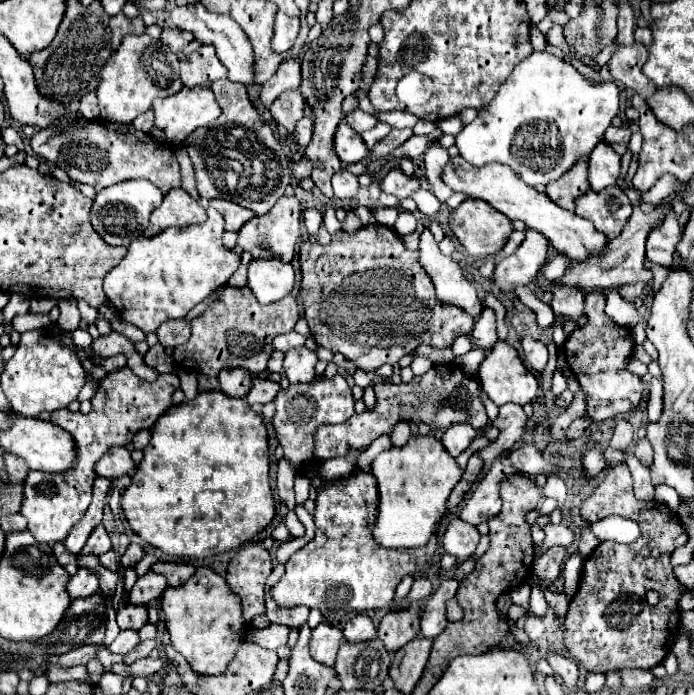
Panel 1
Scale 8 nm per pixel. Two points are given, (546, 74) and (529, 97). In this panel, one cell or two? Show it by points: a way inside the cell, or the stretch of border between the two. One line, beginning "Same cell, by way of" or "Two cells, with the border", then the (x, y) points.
Same cell, by way of (533, 84)

